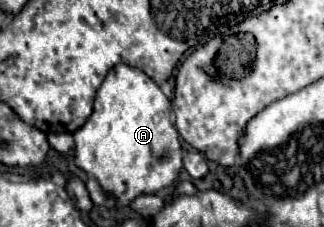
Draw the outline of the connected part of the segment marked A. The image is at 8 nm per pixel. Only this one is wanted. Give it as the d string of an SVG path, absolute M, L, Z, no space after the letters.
M124 63L110 69L104 83L100 85L94 101L94 111L90 119L74 133L76 141L76 165L86 173L94 175L98 183L116 197L118 205L128 205L134 197L142 193L158 193L172 185L182 169L182 145L176 127L170 121L172 105L170 99L160 91L160 87L146 77L144 71L128 67Z

